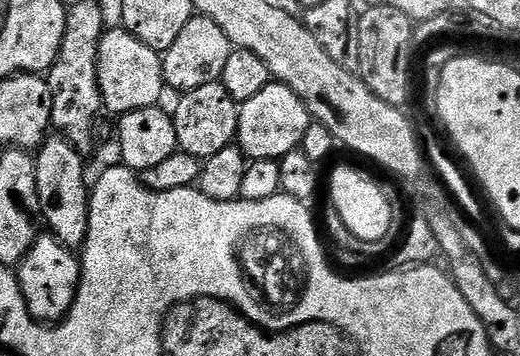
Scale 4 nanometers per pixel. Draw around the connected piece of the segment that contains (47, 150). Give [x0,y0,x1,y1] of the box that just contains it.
[35,136,90,248]

